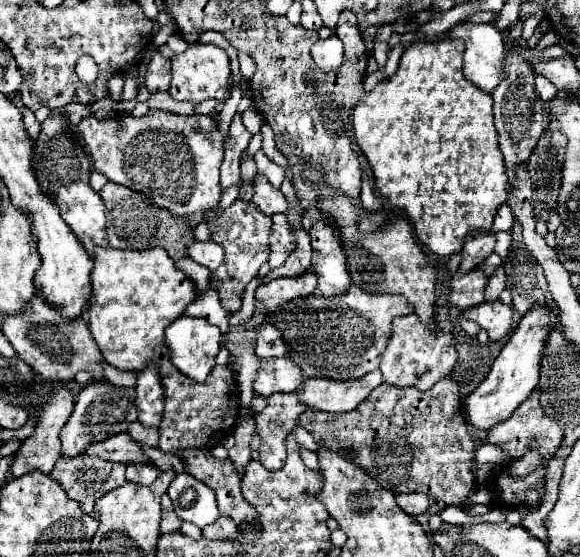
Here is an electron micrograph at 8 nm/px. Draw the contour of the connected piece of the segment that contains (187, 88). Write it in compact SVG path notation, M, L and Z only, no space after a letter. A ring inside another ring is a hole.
M189 44L189 48L183 54L175 54L171 58L171 70L173 70L173 80L169 94L175 100L193 100L193 102L203 102L207 98L227 98L229 90L229 74L231 74L231 64L229 56L223 48L213 46L213 44Z

